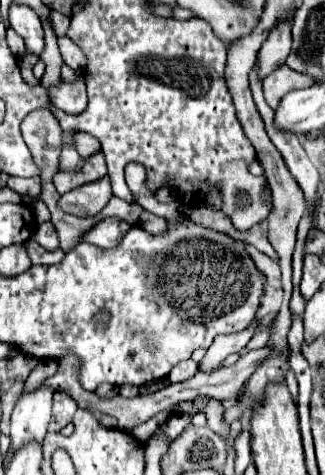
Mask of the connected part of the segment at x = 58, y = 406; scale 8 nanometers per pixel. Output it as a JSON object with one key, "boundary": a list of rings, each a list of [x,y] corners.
{"boundary":[[[57,392],[53,396],[53,420],[49,424],[49,430],[59,432],[63,426],[67,426],[71,422],[75,412],[77,412],[75,400],[63,392]]]}

